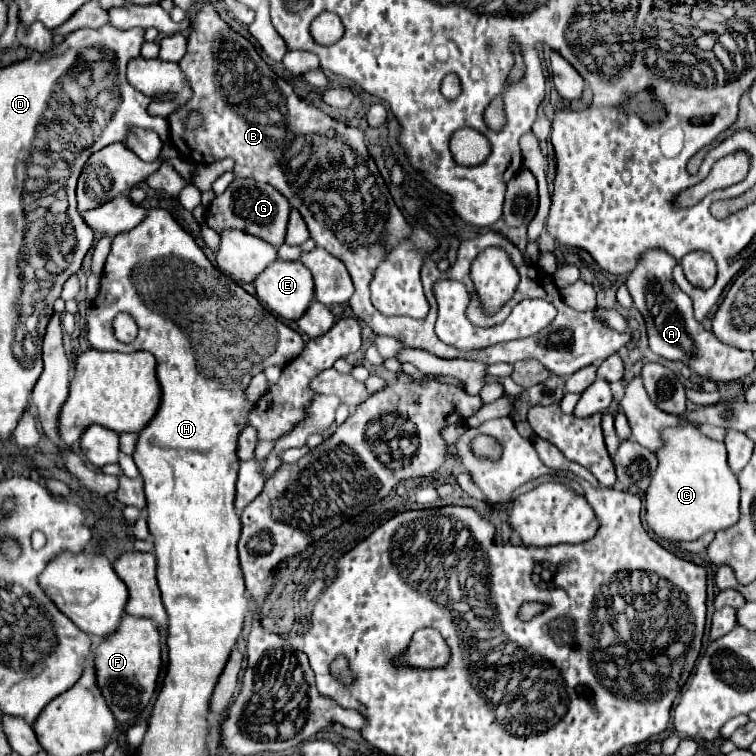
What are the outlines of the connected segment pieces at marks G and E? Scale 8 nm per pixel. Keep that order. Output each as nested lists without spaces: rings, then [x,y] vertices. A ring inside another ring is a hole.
[[[234,179],[228,189],[212,201],[212,205],[206,209],[206,225],[214,229],[216,233],[226,229],[240,229],[244,233],[256,235],[270,245],[278,247],[284,243],[286,237],[286,225],[290,217],[290,205],[272,185],[258,183],[254,179]]]
[[[278,259],[276,263],[272,263],[270,267],[266,267],[254,281],[256,287],[256,295],[258,301],[262,305],[266,305],[268,309],[272,309],[274,313],[278,313],[280,317],[288,319],[288,321],[298,321],[306,309],[310,307],[310,303],[314,301],[314,281],[312,281],[312,273],[300,263],[300,261],[282,261]]]

